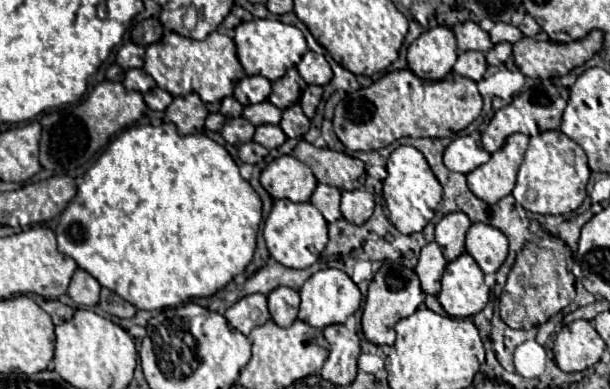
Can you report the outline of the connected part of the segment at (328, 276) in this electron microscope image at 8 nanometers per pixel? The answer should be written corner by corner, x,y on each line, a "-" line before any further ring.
325,268
313,274
305,286
301,288
301,308
299,308
299,320
313,328
325,328
331,324
345,322
361,304
361,292
357,284
341,270
337,268

